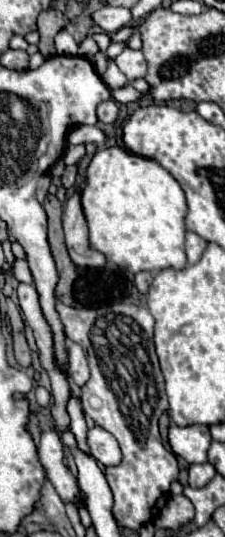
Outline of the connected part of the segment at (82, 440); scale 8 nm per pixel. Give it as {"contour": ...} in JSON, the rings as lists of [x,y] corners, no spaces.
{"contour":[[[70,395],[68,403],[66,403],[66,411],[70,417],[70,431],[76,439],[76,445],[80,451],[84,451],[86,455],[90,455],[90,447],[88,447],[88,427],[86,427],[86,419],[84,419],[84,411],[80,405],[80,399],[76,399],[74,395]]]}

